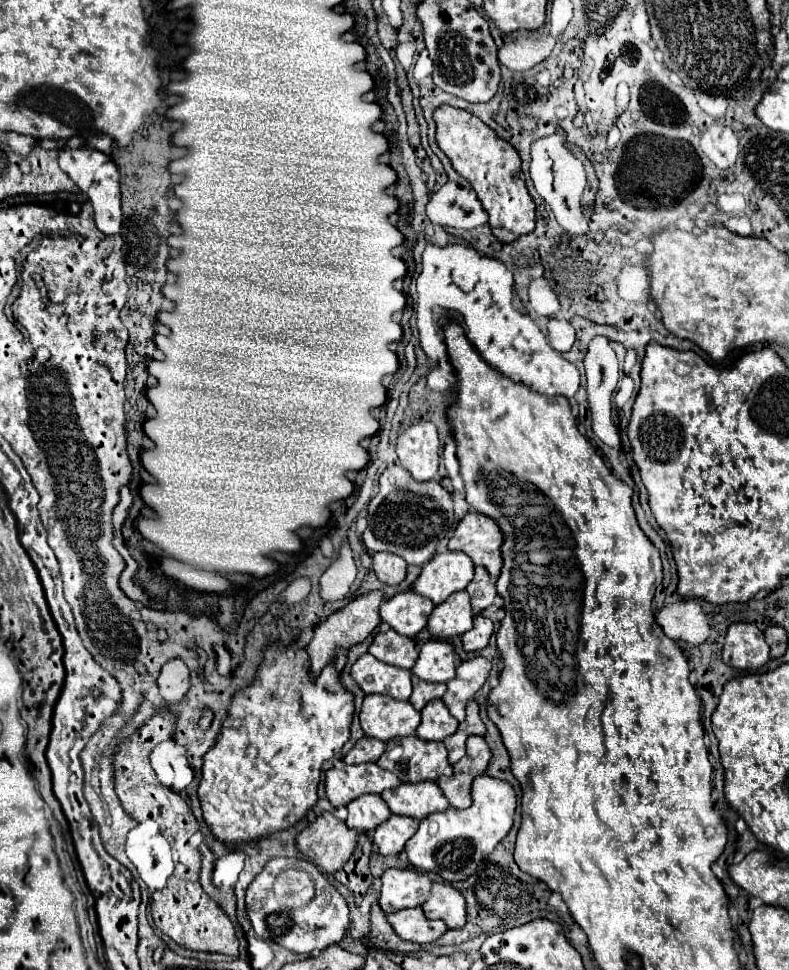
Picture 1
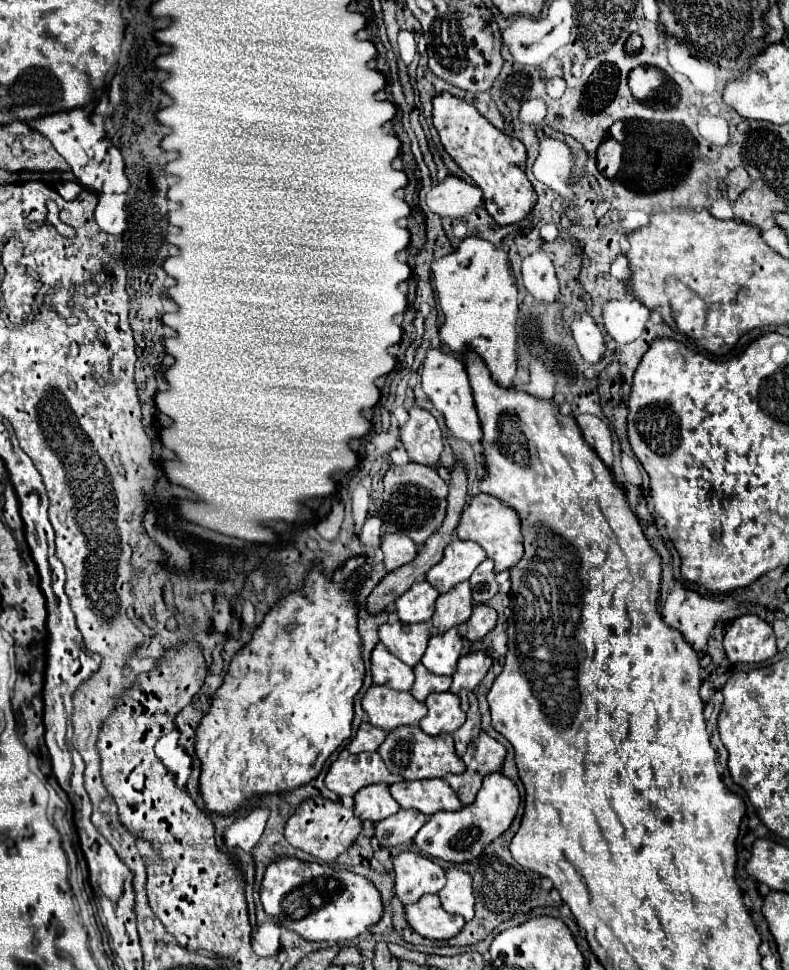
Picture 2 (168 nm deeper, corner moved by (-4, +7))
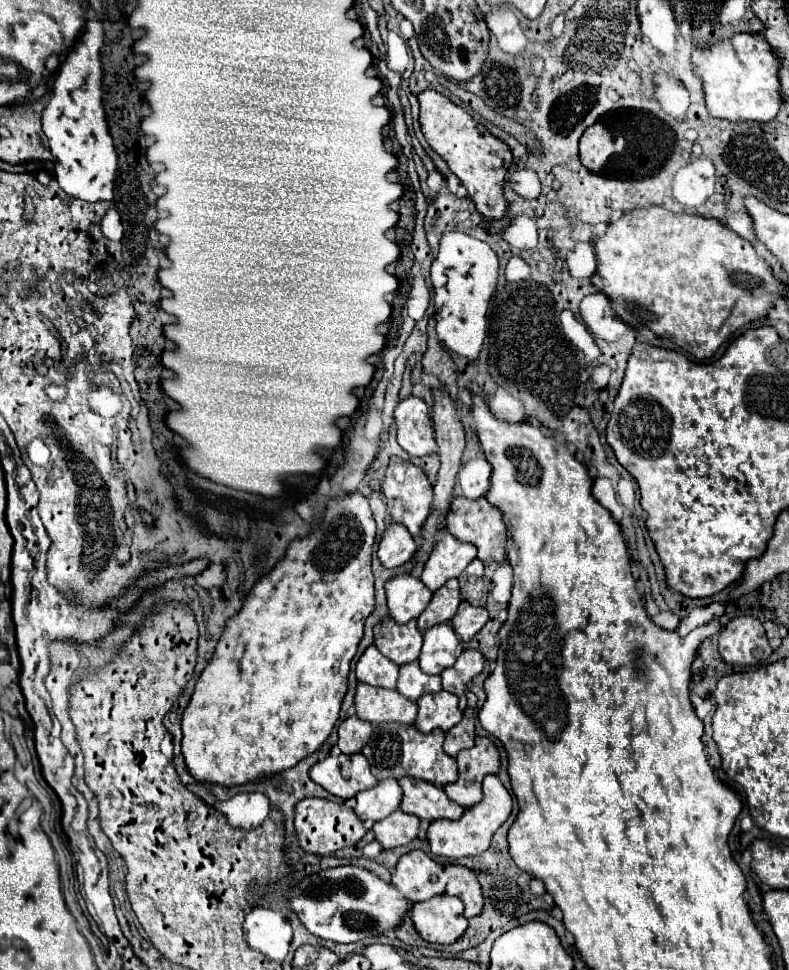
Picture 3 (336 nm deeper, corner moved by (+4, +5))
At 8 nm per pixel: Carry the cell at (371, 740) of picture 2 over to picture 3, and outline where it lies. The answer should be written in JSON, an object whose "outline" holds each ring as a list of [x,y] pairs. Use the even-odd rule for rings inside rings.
{"outline":[[[348,717],[340,723],[338,727],[338,747],[342,753],[352,755],[352,753],[360,753],[366,745],[366,741],[370,739],[372,727],[370,723],[364,723],[358,717]]]}

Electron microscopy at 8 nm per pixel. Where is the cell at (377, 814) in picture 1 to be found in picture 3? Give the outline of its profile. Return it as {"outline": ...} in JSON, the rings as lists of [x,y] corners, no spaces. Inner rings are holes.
{"outline":[[[386,779],[386,781],[380,781],[376,787],[356,795],[358,805],[354,813],[362,821],[380,821],[400,807],[400,799],[402,799],[402,789],[398,781]]]}

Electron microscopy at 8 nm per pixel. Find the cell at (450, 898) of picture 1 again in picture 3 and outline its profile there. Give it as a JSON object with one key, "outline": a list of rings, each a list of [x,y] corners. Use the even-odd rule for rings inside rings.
{"outline":[[[444,865],[444,873],[448,877],[446,895],[458,897],[464,903],[464,917],[470,919],[482,911],[482,891],[474,877],[474,873],[468,867],[462,865]]]}

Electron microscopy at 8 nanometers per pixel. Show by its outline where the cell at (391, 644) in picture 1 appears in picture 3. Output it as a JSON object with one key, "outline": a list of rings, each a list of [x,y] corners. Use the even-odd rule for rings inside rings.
{"outline":[[[388,619],[374,627],[374,645],[396,665],[406,665],[418,659],[422,649],[422,633],[414,619],[406,625],[398,625],[394,619]]]}

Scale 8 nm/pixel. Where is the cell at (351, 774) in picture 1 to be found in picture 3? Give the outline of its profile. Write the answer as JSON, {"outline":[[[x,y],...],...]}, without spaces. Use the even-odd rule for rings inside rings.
{"outline":[[[362,753],[338,755],[338,757],[330,755],[310,769],[310,777],[328,793],[342,799],[350,799],[356,793],[378,785]]]}

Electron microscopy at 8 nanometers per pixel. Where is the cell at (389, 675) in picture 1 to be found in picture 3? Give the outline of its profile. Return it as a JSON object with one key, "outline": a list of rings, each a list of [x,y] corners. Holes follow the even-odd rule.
{"outline":[[[370,645],[360,657],[360,661],[356,663],[356,677],[358,681],[374,685],[374,687],[396,689],[398,665],[394,665],[374,645]]]}

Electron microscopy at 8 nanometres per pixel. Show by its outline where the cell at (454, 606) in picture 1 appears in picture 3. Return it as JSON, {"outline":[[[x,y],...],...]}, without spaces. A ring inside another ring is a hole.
{"outline":[[[450,579],[446,585],[442,585],[434,593],[432,601],[424,609],[424,613],[418,617],[418,629],[426,631],[438,623],[452,621],[460,603],[462,603],[462,599],[460,599],[458,579]]]}

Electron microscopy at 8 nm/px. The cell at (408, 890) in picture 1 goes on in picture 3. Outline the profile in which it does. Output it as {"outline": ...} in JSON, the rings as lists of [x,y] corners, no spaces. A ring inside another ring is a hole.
{"outline":[[[414,849],[400,857],[396,871],[392,875],[392,885],[412,903],[442,895],[446,887],[446,877],[442,865],[438,865],[424,851]]]}

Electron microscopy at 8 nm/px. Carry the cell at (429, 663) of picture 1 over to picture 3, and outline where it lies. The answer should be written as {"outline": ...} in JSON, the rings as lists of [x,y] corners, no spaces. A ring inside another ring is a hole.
{"outline":[[[440,623],[434,629],[428,629],[424,633],[424,645],[418,657],[420,669],[428,675],[440,675],[444,669],[454,665],[458,645],[460,639],[448,623]]]}

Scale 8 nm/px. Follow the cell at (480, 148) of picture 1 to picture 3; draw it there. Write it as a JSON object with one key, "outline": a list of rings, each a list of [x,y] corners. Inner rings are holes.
{"outline":[[[422,91],[420,101],[420,125],[430,147],[446,161],[450,171],[468,189],[468,197],[474,201],[480,215],[486,219],[502,219],[508,211],[508,201],[504,197],[506,173],[512,165],[510,147],[494,137],[482,123],[468,115],[462,107],[452,103],[446,95],[438,91]]]}

